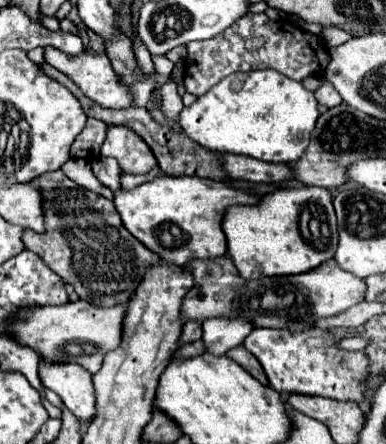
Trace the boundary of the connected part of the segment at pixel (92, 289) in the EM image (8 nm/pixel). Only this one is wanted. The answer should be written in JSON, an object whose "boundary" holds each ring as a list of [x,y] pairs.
{"boundary":[[[62,170],[46,172],[32,182],[42,196],[42,212],[46,232],[24,230],[22,242],[36,252],[50,270],[72,284],[82,300],[92,300],[98,306],[114,306],[126,302],[138,288],[142,276],[162,260],[138,242],[124,226],[112,200],[88,192],[70,180]]]}

